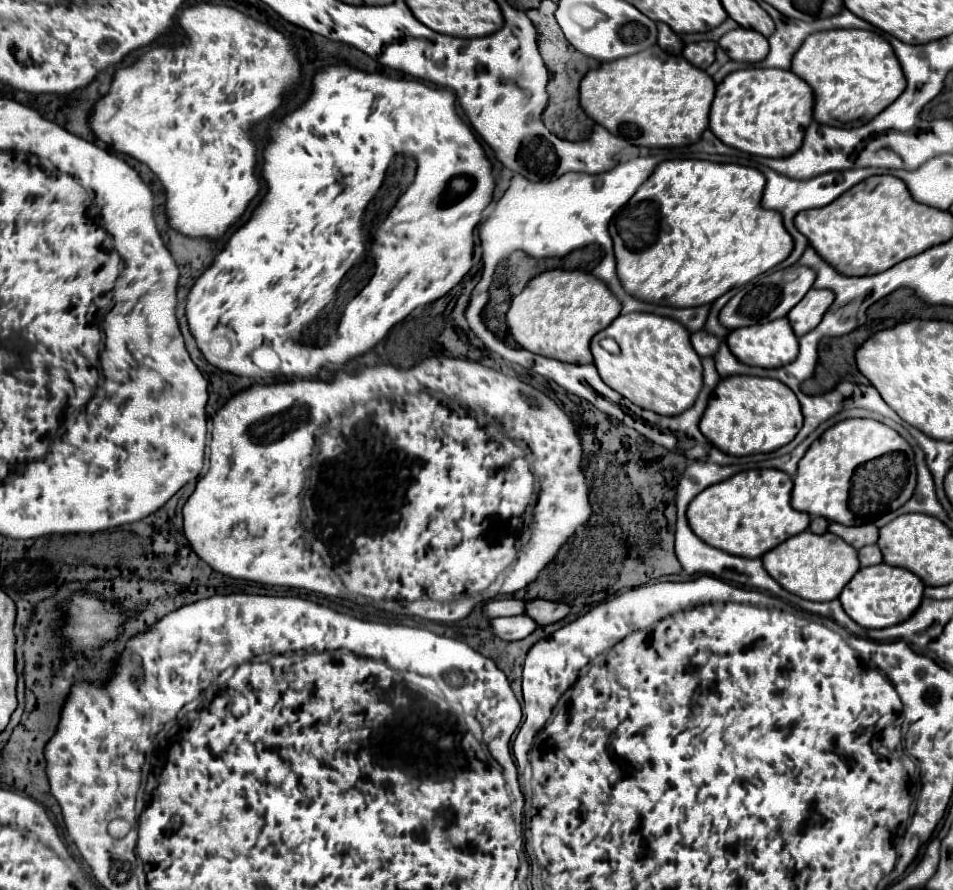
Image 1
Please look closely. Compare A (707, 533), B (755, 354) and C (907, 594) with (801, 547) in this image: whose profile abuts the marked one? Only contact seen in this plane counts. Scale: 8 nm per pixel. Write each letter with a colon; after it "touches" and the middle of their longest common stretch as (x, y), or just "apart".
A: touches (782, 542)
B: apart
C: touches (848, 582)

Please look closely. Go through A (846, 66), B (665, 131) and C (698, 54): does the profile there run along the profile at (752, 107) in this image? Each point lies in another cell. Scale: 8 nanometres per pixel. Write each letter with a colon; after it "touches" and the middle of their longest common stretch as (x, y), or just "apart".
A: touches (810, 88)
B: touches (710, 106)
C: apart

